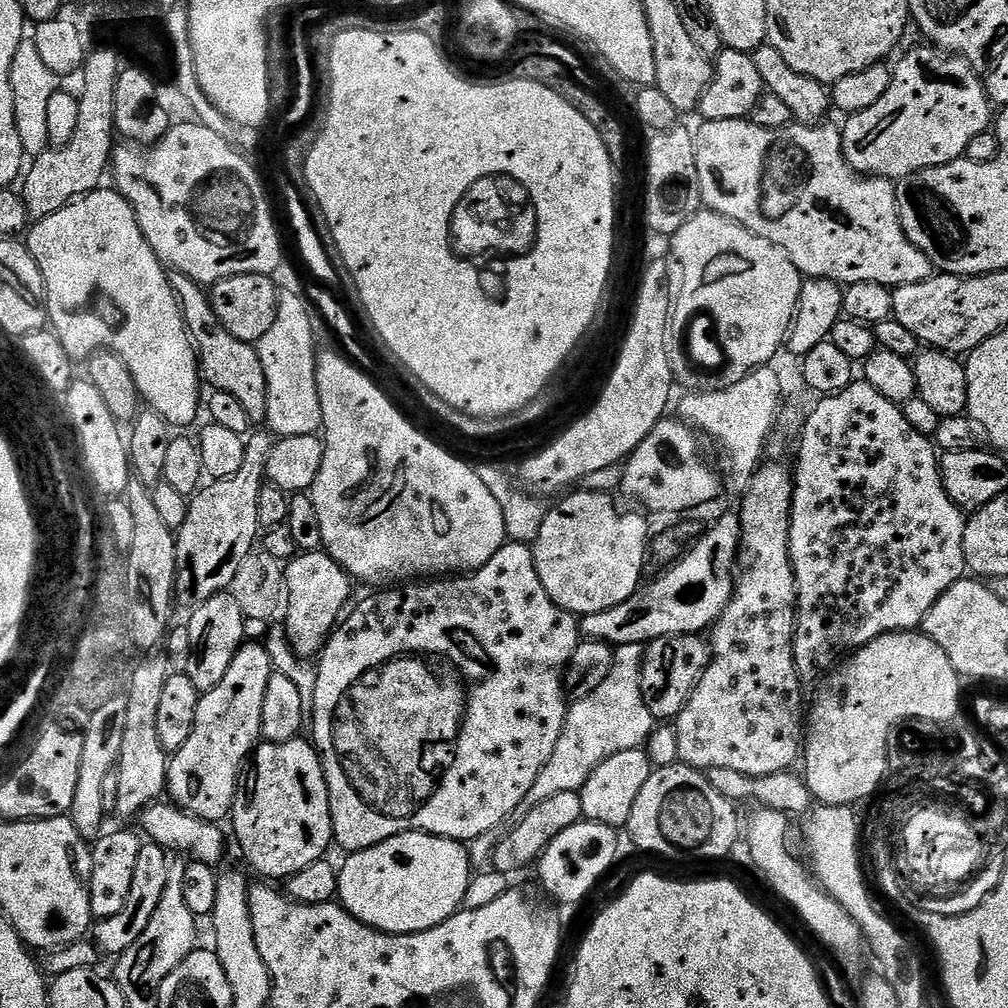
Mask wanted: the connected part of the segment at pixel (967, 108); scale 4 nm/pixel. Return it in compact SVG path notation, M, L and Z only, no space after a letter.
M906 53L894 67L886 94L849 119L842 155L853 172L900 182L927 169L957 163L987 128L989 131L994 112L981 77L979 80L963 59L944 59L948 60L920 60L918 53Z

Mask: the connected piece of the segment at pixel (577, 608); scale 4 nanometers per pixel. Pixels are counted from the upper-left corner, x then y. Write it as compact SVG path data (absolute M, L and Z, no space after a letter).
M601 490L576 491L568 494L573 496L565 495L565 500L557 508L549 507L545 511L540 533L531 549L538 578L542 578L546 594L550 594L558 607L579 618L586 614L598 614L598 610L610 610L610 606L626 602L626 598L630 598L630 594L634 594L641 587L640 575L644 572L644 556L646 560L650 552L650 535L648 536L647 522L638 513L623 512Z

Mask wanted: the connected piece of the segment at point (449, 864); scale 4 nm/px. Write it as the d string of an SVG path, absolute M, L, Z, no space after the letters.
M403 832L386 842L382 842L373 848L367 848L364 852L354 852L347 857L348 861L338 868L340 877L340 887L338 889L339 903L353 916L355 920L360 920L364 924L369 924L371 928L378 932L389 932L392 936L409 936L412 932L425 932L442 922L446 922L455 912L461 911L464 895L468 892L468 879L473 879L474 873L468 861L468 849L459 840L448 840L445 836L432 836L428 832Z

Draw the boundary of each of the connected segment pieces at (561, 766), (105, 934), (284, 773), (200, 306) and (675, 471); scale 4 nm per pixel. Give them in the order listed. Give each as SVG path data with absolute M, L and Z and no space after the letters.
M643 644L619 645L612 653L612 665L610 674L606 674L606 682L602 682L594 694L586 694L586 698L575 701L569 707L558 746L554 746L550 762L546 762L542 774L538 774L534 786L530 786L530 794L526 794L526 798L522 798L517 806L514 813L516 820L526 818L526 814L530 814L538 802L546 802L546 798L553 794L579 792L586 778L590 778L592 771L606 758L622 750L647 745L654 721L642 694L644 649Z
M141 843L138 850L138 863L134 866L134 879L130 885L130 895L122 905L118 914L105 920L96 920L94 924L94 943L101 953L113 952L119 954L130 950L138 938L142 938L142 930L150 926L150 918L154 918L154 910L158 910L158 902L162 898L162 890L166 890L168 869L170 867L169 853L160 844Z
M307 739L286 740L281 744L264 742L255 749L246 772L242 790L237 791L232 804L230 825L236 831L236 838L244 856L264 876L273 876L280 882L288 877L306 870L314 862L325 859L328 847L333 847L332 811L328 787L324 777L324 767L320 753Z
M188 287L192 288L179 289L178 299L184 313L184 323L188 325L188 334L192 337L198 353L203 379L207 383L209 380L212 383L211 387L217 392L234 394L234 398L242 402L242 410L246 410L249 421L263 421L268 415L268 391L260 355L253 345L242 342L229 332L225 332L224 327L216 321L212 301L203 287Z
M665 418L660 420L650 434L639 444L628 457L624 468L624 488L632 496L640 496L640 500L652 512L688 512L691 508L700 508L711 500L716 500L722 493L722 476L704 461L700 453L700 444L696 441L697 433L679 419Z

